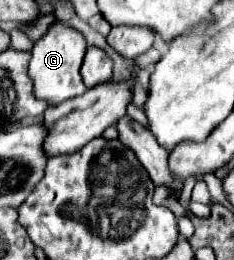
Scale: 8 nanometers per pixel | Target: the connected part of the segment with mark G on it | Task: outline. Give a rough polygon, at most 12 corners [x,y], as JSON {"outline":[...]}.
{"outline":[[61,23],[35,41],[37,99],[59,105],[85,93],[85,37]]}

